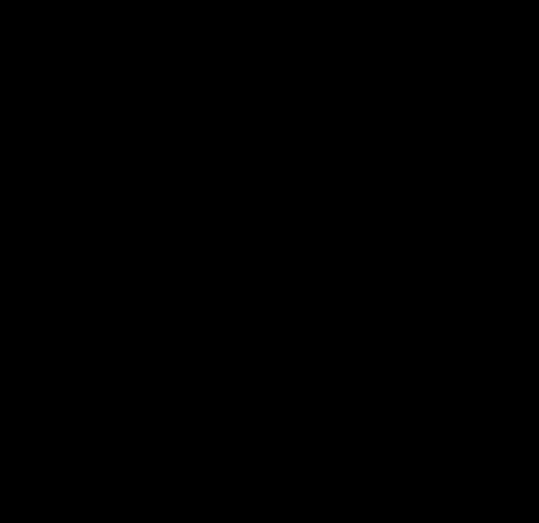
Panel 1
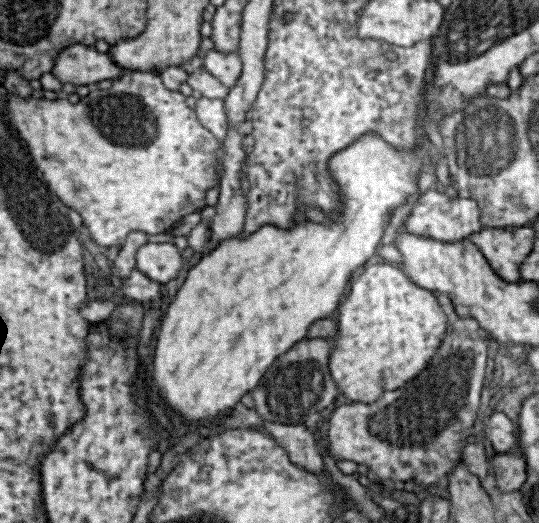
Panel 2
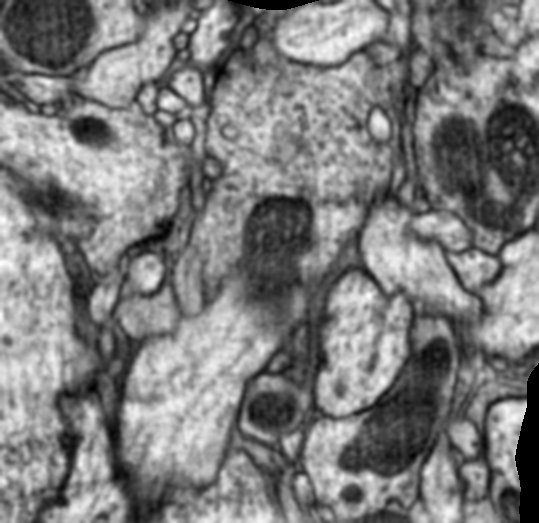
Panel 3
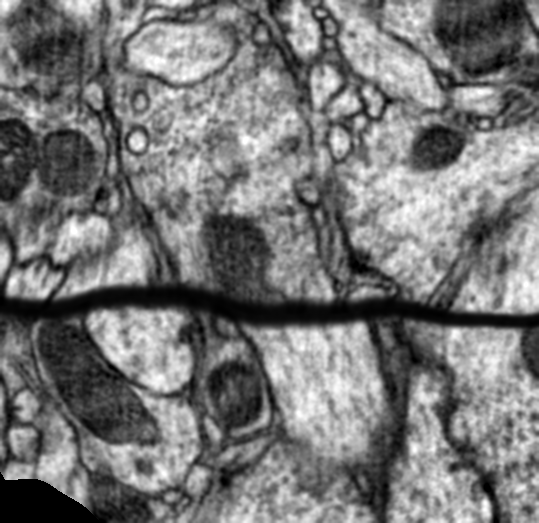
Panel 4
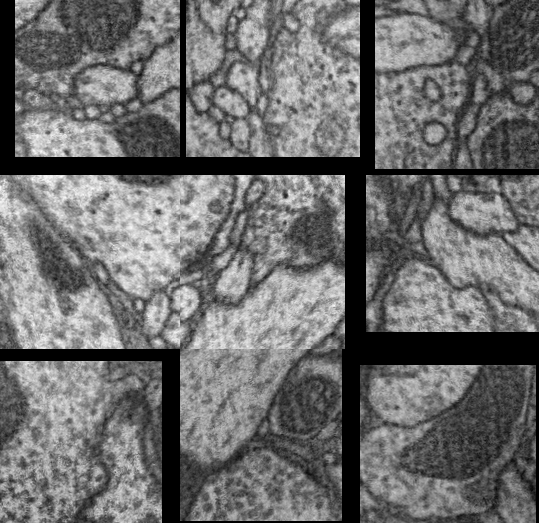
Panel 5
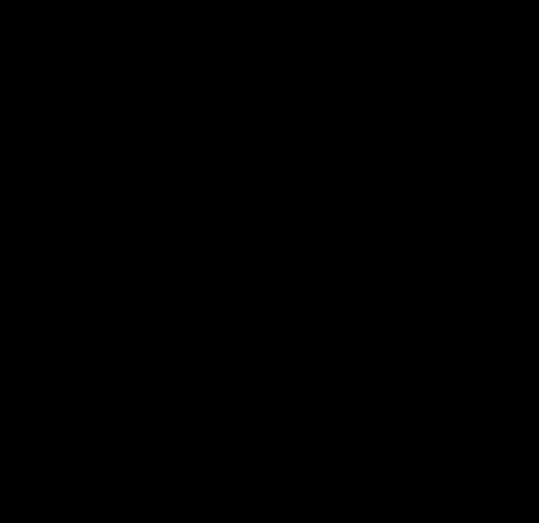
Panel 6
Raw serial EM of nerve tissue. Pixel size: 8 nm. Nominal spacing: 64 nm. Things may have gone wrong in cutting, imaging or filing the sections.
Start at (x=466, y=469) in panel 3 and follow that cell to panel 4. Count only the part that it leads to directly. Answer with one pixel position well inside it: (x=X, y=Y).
(x=22, y=440)

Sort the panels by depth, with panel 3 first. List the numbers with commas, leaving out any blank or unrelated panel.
3, 4, 5, 2

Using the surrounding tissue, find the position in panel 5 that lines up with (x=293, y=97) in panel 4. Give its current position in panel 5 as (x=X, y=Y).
(x=269, y=88)

